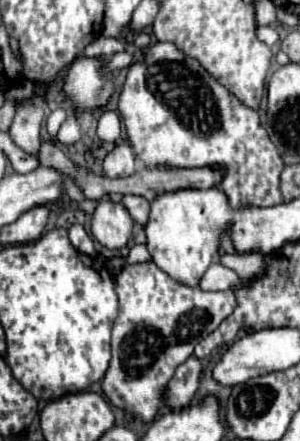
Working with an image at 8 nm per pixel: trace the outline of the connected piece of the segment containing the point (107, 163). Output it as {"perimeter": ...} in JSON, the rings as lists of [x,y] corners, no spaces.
{"perimeter":[[[118,144],[106,158],[104,158],[104,174],[108,178],[122,178],[132,176],[136,172],[136,160],[130,144]]]}

